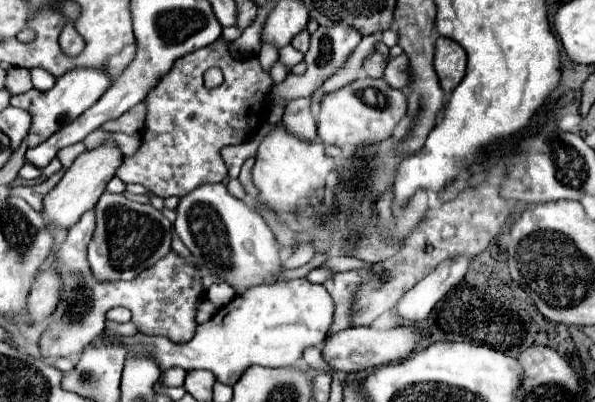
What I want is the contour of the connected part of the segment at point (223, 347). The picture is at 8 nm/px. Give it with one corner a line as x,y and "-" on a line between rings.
291,279
277,283
263,283
239,293
231,303
225,305
215,317
197,327
195,337
189,343
173,343
165,337
149,337
137,333
131,337
117,339
127,353
143,353
157,361
161,371
169,367
209,369
217,381
225,385
237,383
245,369
253,365
261,367
289,367
301,359
305,347
321,347
329,325
333,321
333,299
323,285
313,285
307,279

